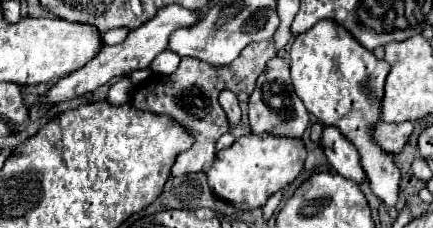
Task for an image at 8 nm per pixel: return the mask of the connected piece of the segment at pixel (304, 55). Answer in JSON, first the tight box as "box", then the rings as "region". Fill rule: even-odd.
{"box":[291,20,401,208],"region":[[[321,20],[309,32],[299,34],[291,46],[291,78],[297,96],[319,122],[337,126],[343,136],[355,144],[361,154],[361,166],[371,180],[373,194],[383,200],[385,206],[393,208],[399,200],[401,172],[391,154],[373,146],[369,140],[369,126],[379,122],[387,74],[389,64],[375,58],[367,48],[361,48],[361,44],[333,20]]]}

